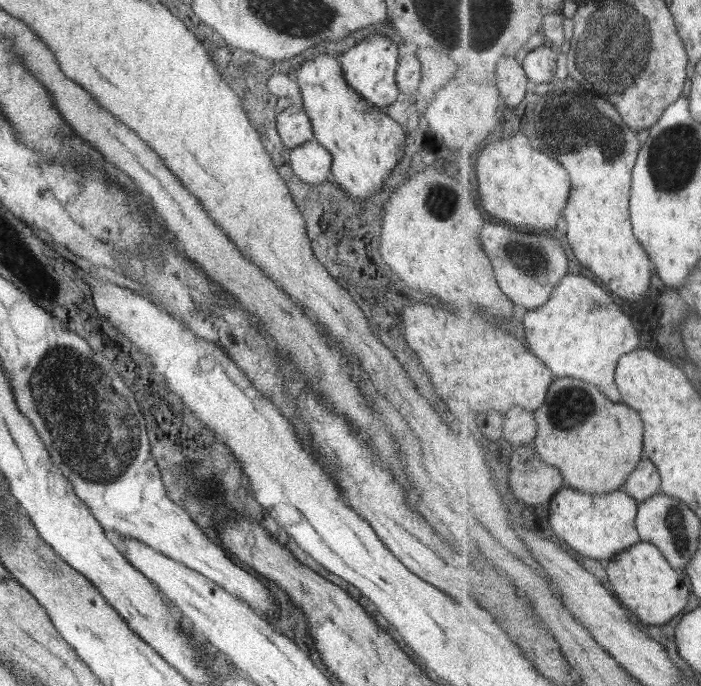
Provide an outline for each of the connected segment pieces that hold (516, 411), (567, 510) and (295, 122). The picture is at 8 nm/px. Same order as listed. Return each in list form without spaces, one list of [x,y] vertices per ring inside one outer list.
[[[522,406],[514,407],[507,414],[505,436],[516,447],[521,444],[533,444],[540,432],[535,411]]]
[[[570,485],[562,489],[550,502],[550,524],[556,534],[572,544],[576,551],[584,552],[586,560],[609,560],[627,548],[640,544],[644,538],[638,528],[638,517],[641,511],[641,501],[624,488],[610,494],[594,494],[582,492]]]
[[[291,105],[275,118],[282,144],[291,150],[315,138],[310,118],[302,105]]]

